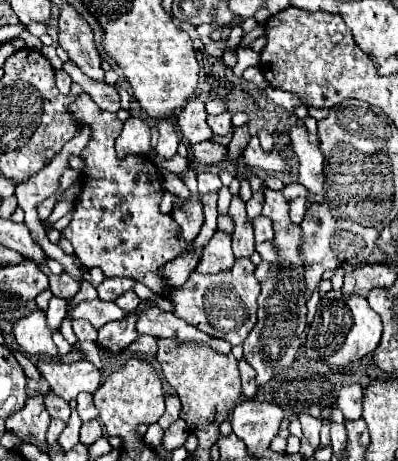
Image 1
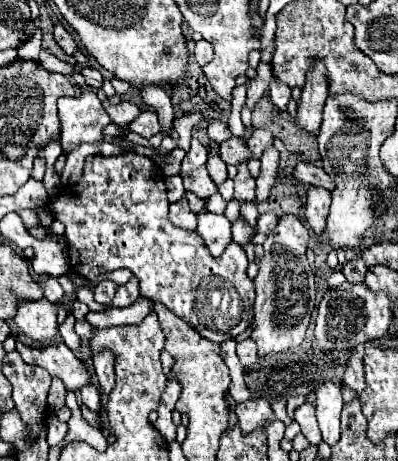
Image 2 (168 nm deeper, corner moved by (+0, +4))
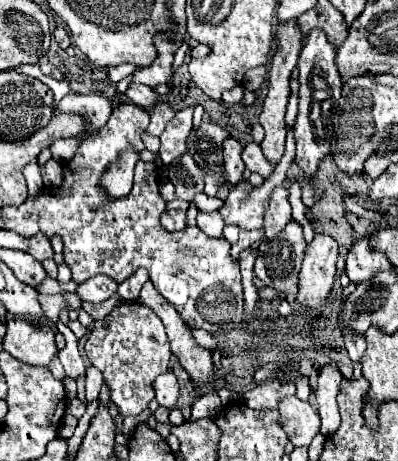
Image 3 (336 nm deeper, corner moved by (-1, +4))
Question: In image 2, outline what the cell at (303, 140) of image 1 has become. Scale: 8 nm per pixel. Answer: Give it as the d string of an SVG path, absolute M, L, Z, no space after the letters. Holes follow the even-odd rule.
M317 186L309 188L307 204L305 204L305 218L317 236L325 232L329 204L331 204L331 194L325 188L317 188Z

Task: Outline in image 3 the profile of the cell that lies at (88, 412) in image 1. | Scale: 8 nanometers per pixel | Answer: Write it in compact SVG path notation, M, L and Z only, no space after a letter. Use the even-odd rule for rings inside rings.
M88 366L88 370L86 370L86 400L88 402L98 398L102 382L104 382L102 372L98 368L94 368L94 366Z

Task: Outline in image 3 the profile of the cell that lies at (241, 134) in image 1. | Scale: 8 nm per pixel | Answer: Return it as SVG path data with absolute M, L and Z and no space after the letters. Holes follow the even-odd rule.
M286 127L285 152L275 167L273 174L262 186L252 186L248 180L242 180L232 186L220 214L226 224L238 224L244 230L262 228L264 212L268 208L268 200L274 188L278 188L286 178L286 168L295 159L296 148L293 129Z

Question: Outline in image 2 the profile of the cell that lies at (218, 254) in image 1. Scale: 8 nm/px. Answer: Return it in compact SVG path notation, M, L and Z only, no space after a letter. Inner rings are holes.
M201 212L197 220L197 232L205 240L207 248L211 250L211 256L221 256L227 244L231 242L231 224L223 214L211 214L211 212Z

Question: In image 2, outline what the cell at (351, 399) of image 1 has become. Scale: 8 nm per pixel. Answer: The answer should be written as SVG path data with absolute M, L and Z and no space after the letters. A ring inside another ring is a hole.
M351 350L349 362L347 362L347 370L345 370L345 376L343 376L343 384L345 384L347 388L357 390L359 394L361 394L361 392L363 392L363 388L365 388L363 358L357 354L357 350Z

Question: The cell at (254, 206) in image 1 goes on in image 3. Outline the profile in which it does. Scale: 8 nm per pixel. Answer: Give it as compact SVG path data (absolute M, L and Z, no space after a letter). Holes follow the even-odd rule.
M290 20L286 24L282 24L278 28L278 40L280 40L280 48L270 64L270 76L268 76L268 94L264 98L264 110L260 114L260 124L264 126L266 130L266 136L260 144L266 160L276 166L284 154L284 140L286 140L286 120L284 120L284 114L286 114L286 106L288 106L288 98L290 98L290 72L292 68L296 66L298 62L298 54L300 54L300 34L296 32L296 20Z

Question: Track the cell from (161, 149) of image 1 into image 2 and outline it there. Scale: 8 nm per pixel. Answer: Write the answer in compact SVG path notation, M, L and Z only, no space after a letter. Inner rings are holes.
M151 86L151 88L141 88L139 90L139 96L141 96L141 102L155 110L157 116L159 116L159 122L161 122L161 128L165 132L165 136L169 134L169 128L173 126L173 106L171 106L171 98L167 92L163 92L161 86Z

